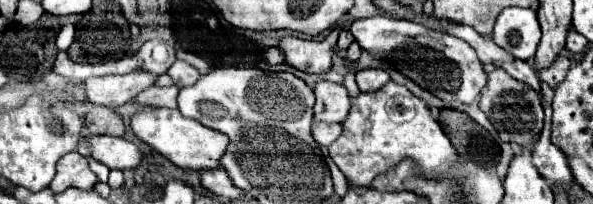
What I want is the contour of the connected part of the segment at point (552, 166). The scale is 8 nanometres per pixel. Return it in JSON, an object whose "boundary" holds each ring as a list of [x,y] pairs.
{"boundary":[[[541,81],[541,92],[543,94],[544,126],[539,140],[531,148],[533,164],[539,170],[539,174],[545,176],[545,180],[549,180],[549,182],[573,182],[573,174],[567,168],[565,154],[551,142],[551,103],[554,90],[547,83]]]}

